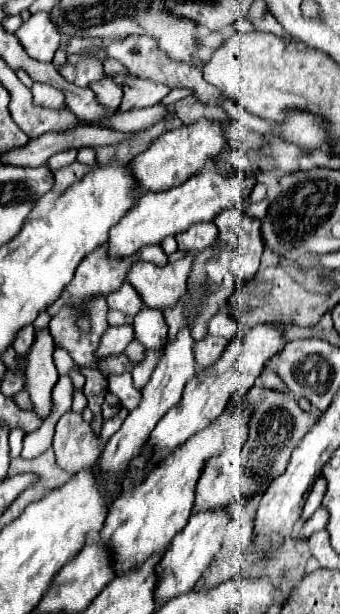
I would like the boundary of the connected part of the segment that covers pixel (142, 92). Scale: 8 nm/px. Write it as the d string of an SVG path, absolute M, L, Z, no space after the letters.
M111 74L109 78L113 82L117 82L125 90L125 96L123 96L123 100L121 100L121 104L118 107L120 113L127 112L127 110L135 110L135 108L153 106L163 96L167 96L169 90L171 90L165 84L133 78L133 76L127 76L127 74Z

